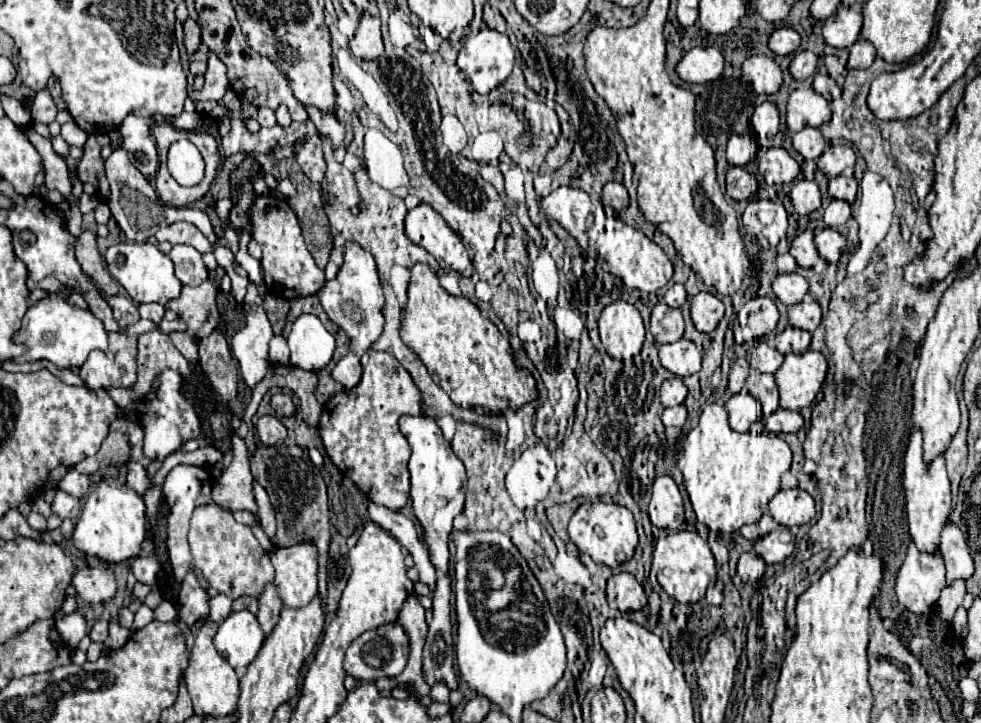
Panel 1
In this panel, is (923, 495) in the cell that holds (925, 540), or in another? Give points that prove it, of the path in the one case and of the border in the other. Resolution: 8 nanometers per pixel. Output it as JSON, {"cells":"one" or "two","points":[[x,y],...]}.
{"cells":"one","points":[[923,518]]}

